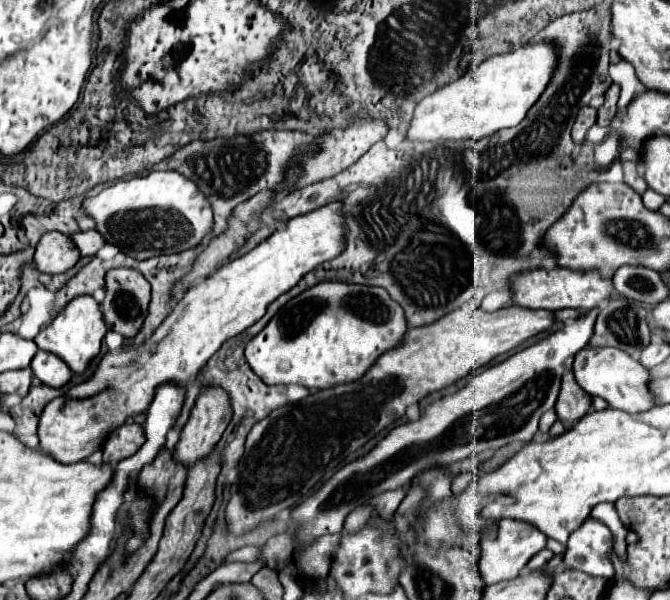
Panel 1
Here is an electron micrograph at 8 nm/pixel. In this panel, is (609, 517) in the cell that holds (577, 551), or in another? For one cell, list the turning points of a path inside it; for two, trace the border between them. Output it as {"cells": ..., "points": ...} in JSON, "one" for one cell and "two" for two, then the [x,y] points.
{"cells":"two","points":[[589,517],[599,520],[601,523],[604,523],[606,526],[608,526],[608,528],[610,528],[613,537],[615,537],[616,541],[615,554]]}

